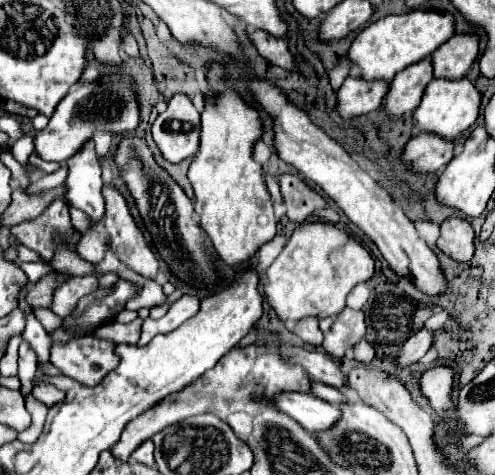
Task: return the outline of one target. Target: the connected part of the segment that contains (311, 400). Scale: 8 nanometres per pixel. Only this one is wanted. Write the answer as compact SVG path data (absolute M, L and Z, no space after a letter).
M280 393L272 399L272 405L296 419L310 433L322 433L324 429L332 429L334 421L340 419L340 409L316 395Z

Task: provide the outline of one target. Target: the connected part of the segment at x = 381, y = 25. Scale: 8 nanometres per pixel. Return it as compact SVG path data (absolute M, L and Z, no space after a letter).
M412 9L402 15L388 15L374 21L362 33L358 33L350 47L348 59L352 61L352 65L360 67L360 75L364 79L392 81L398 71L432 55L444 41L448 41L454 35L454 27L454 15L442 11Z

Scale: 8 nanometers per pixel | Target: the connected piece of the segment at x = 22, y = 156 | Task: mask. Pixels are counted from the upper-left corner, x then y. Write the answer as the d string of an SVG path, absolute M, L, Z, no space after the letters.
M24 135L14 142L11 153L22 166L25 166L28 163L29 156L34 152L34 150L35 146L33 136Z

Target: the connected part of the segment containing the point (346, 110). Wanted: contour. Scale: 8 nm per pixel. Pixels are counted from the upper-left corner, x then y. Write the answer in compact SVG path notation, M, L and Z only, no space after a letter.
M350 75L338 89L338 113L346 121L366 115L380 107L386 93L384 81L360 81L360 75Z

